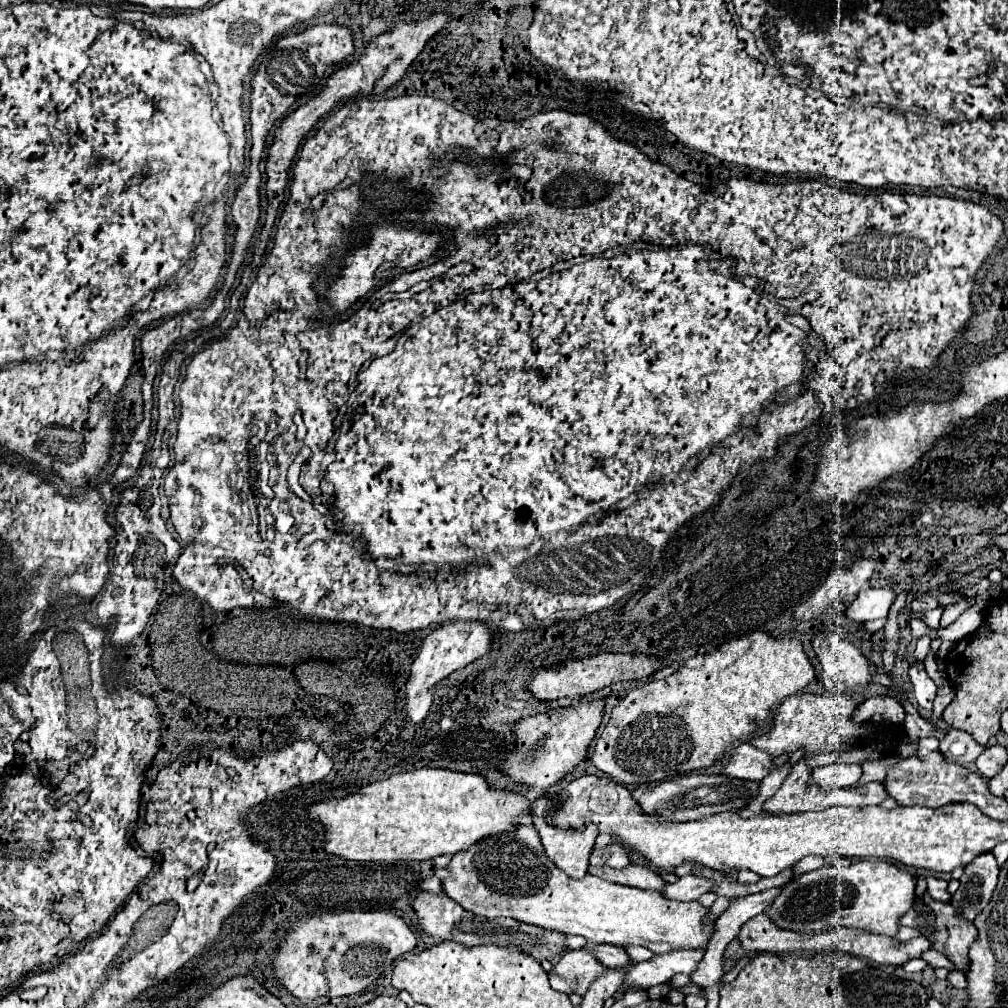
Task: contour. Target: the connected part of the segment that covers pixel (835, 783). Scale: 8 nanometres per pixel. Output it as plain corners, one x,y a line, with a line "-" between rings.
829,764
829,766
821,766
813,770
813,780
817,780
817,784
823,790
831,790
831,788
849,788
853,784
857,784
861,778
861,766
859,764

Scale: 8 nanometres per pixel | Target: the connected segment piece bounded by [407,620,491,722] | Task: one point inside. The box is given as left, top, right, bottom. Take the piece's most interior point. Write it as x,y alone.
453,645

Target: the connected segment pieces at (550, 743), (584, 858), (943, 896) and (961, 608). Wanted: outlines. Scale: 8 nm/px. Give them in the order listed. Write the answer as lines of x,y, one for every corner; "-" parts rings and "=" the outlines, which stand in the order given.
571,700
563,708
555,708
549,714
535,714
521,722
515,728
515,750
507,756
501,768
511,774
513,780
523,782
529,788
535,788
539,794
553,794
555,784
571,772
587,754
587,746
595,736
595,730
601,724
603,700
=
533,818
539,830
541,844
549,860
561,868
569,878
583,878
589,868
589,856
597,838
597,826
585,826
585,830
559,830
541,818
=
927,876
927,892
929,892
935,900
941,900
941,902
949,902
949,900
951,900
951,894
947,892
947,882
941,880
941,878
=
976,596
973,598
967,598
960,603
949,606
942,614
940,626
946,627
954,622
965,610
967,610
972,604
976,603
976,599

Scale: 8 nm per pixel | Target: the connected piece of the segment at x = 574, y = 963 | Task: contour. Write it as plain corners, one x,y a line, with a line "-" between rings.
567,950
549,972
549,982
559,992
583,996
589,984
597,980
605,970
605,964
597,960
595,952

